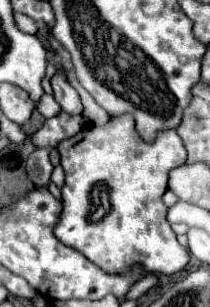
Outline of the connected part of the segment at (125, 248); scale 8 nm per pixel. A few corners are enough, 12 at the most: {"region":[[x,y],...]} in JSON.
{"region":[[130,115],[62,141],[58,241],[110,275],[190,255],[162,195],[176,131]]}

